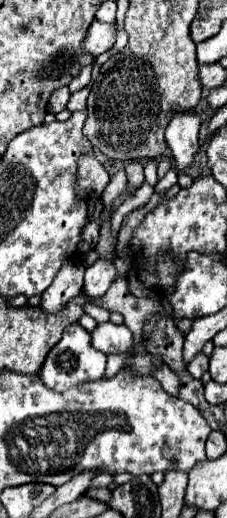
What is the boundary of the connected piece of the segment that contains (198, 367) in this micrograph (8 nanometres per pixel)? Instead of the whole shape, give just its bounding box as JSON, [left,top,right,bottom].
[187,352,209,378]

